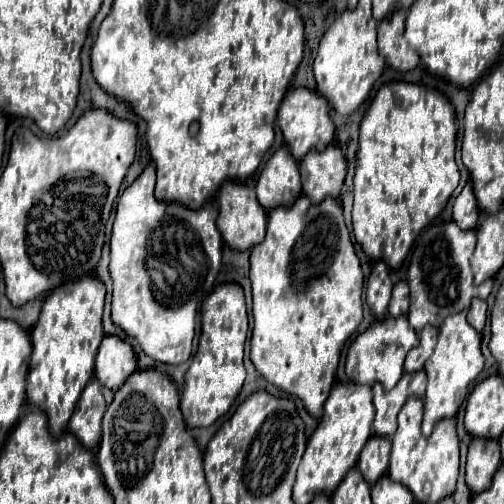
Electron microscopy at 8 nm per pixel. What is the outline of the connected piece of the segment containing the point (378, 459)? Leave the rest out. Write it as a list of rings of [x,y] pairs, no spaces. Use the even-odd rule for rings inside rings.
[[[371,437],[367,445],[361,451],[361,457],[357,461],[357,467],[361,469],[361,475],[369,485],[377,481],[377,477],[383,477],[389,469],[389,455],[391,455],[391,441],[389,437]]]

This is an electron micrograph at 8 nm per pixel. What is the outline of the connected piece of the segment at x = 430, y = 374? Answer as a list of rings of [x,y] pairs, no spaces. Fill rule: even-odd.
[[[465,311],[453,317],[447,317],[439,329],[439,339],[431,359],[425,363],[427,373],[427,393],[425,393],[425,417],[423,417],[423,433],[429,435],[433,425],[441,419],[455,417],[457,409],[461,407],[463,399],[469,393],[471,381],[483,371],[485,357],[481,353],[481,337],[479,333],[467,323]]]

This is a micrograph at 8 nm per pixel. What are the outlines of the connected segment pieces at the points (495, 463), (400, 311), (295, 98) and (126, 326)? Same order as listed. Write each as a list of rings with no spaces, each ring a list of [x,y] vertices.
[[[475,437],[469,445],[467,469],[465,469],[465,483],[469,491],[475,495],[479,491],[489,489],[499,465],[501,465],[499,441]]]
[[[399,281],[393,287],[393,297],[389,303],[389,317],[401,317],[409,313],[409,285],[407,281]]]
[[[305,87],[291,89],[285,95],[285,99],[279,107],[277,123],[283,131],[289,153],[293,153],[293,157],[297,161],[301,161],[301,157],[305,157],[305,153],[309,153],[311,149],[317,149],[317,151],[325,149],[325,145],[331,145],[335,139],[335,125],[329,117],[329,103],[325,101],[325,97],[321,97],[319,93],[309,91]]]
[[[147,165],[139,179],[125,189],[119,197],[117,213],[111,231],[111,263],[109,273],[113,279],[111,319],[125,335],[135,337],[141,349],[159,363],[179,365],[191,357],[197,311],[211,293],[217,273],[221,269],[221,233],[215,227],[217,207],[205,203],[201,209],[191,211],[177,203],[157,201],[155,195],[155,165]]]

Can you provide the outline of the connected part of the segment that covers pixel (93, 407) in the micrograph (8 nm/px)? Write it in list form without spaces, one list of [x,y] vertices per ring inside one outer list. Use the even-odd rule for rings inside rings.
[[[93,379],[81,393],[75,411],[69,419],[69,429],[77,433],[77,439],[87,447],[93,449],[101,439],[101,419],[105,413],[105,399],[101,395],[101,387],[97,379]]]

